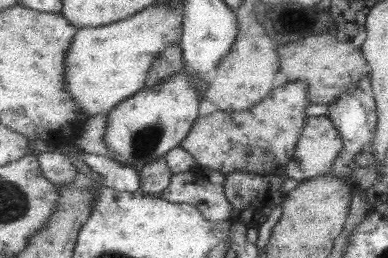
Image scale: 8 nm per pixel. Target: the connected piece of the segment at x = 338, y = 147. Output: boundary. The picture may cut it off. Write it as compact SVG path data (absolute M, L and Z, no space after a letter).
M325 115L310 116L285 174L302 182L331 173L343 149L344 140L332 120Z

